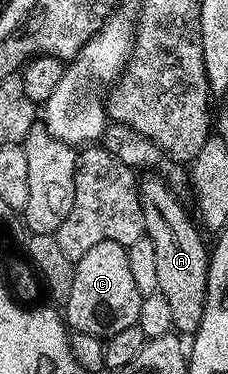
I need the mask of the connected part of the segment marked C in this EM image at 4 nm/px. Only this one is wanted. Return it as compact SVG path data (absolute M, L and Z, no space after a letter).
M112 240L95 244L82 258L77 259L72 280L72 292L64 304L64 321L71 331L88 332L103 340L123 328L138 325L143 295L136 288L132 267L128 264L127 247Z

